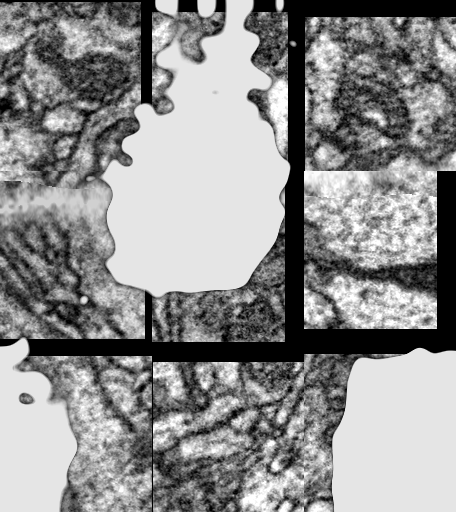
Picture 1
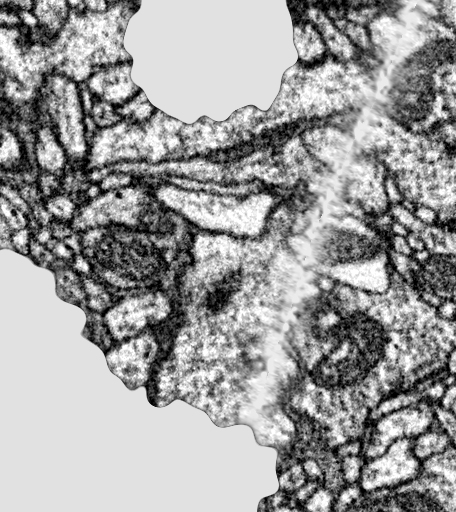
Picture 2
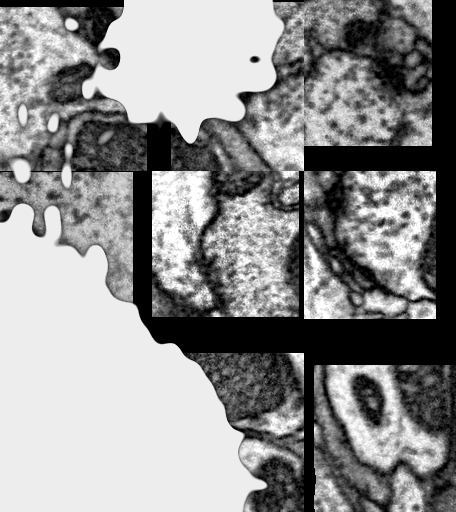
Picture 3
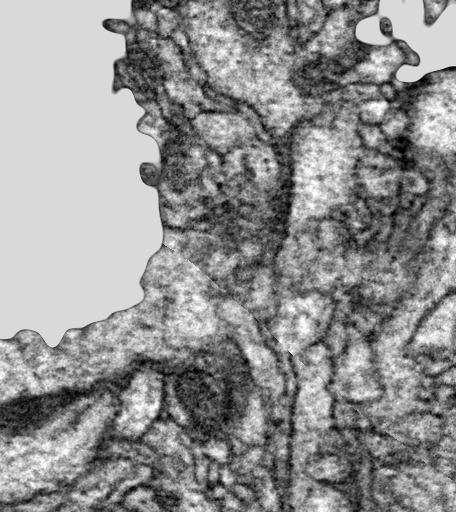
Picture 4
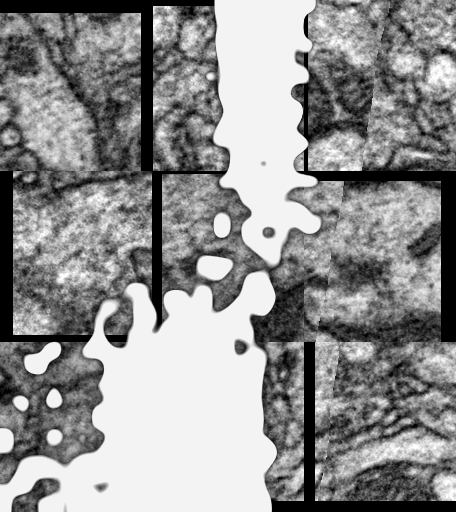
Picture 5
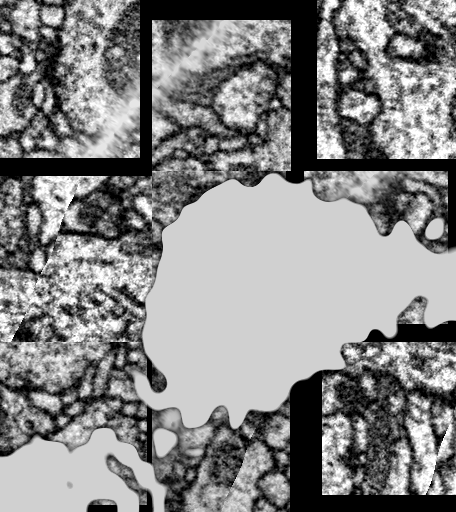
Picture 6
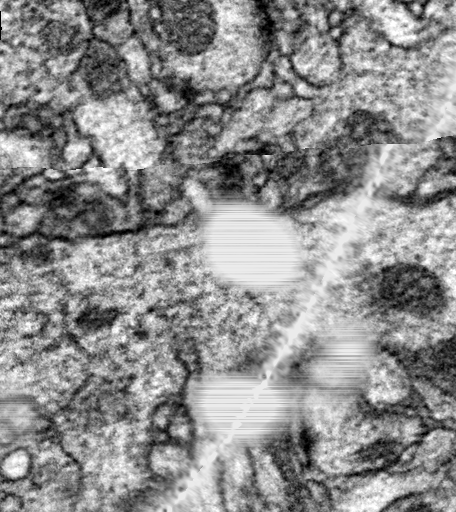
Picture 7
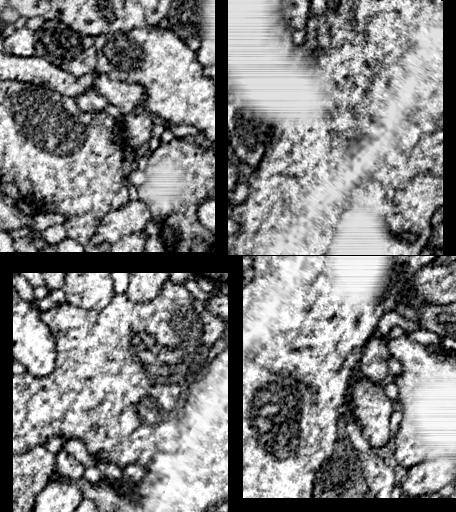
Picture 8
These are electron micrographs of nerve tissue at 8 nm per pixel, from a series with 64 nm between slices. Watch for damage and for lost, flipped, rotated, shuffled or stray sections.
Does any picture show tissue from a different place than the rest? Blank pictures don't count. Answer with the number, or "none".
3

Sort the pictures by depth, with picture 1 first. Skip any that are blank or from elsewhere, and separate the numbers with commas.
1, 2, 4, 5, 6, 7, 8

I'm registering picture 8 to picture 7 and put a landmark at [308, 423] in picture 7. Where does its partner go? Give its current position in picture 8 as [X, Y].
[427, 350]

